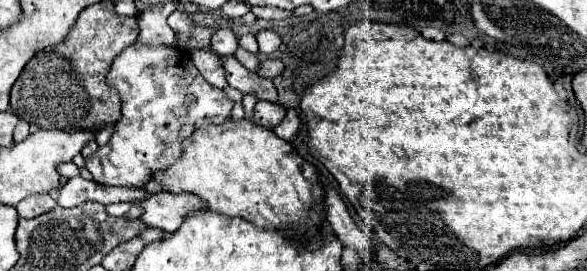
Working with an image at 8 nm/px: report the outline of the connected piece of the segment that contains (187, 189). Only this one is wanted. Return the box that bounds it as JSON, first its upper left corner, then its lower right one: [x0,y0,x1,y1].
[140,118,324,248]

